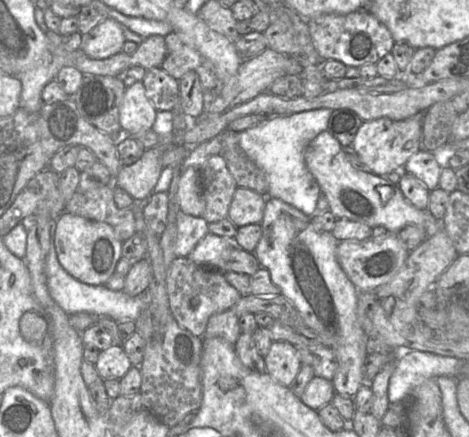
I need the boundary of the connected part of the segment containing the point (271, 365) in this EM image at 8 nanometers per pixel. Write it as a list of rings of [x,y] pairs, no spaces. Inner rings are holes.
[[[273,341],[264,360],[266,372],[286,387],[292,385],[302,366],[297,348],[286,341]]]

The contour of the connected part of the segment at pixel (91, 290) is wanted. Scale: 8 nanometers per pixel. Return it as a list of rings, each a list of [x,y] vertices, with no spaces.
[[[51,220],[50,247],[45,266],[47,288],[52,299],[68,315],[85,312],[98,317],[109,317],[117,323],[127,321],[135,322],[141,313],[150,307],[149,293],[147,290],[137,296],[130,296],[124,291],[113,291],[105,286],[88,285],[72,277],[64,270],[57,257],[55,249],[56,224],[56,221]]]

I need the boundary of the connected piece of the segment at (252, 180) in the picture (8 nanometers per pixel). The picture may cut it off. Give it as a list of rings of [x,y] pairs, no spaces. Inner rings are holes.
[[[225,129],[221,133],[222,151],[237,187],[246,188],[267,196],[268,182],[265,173],[246,155],[238,142],[238,132]]]

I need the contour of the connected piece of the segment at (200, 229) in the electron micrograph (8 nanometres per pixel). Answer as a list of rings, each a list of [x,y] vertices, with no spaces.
[[[179,211],[177,214],[177,239],[175,256],[188,257],[198,242],[209,233],[208,225],[202,217],[195,217]]]

